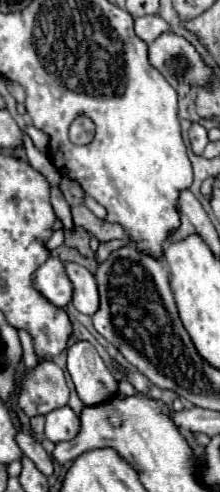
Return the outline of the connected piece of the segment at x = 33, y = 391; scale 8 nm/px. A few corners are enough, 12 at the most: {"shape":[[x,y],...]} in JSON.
{"shape":[[51,359],[23,373],[17,407],[47,415],[65,407],[65,373]]}

